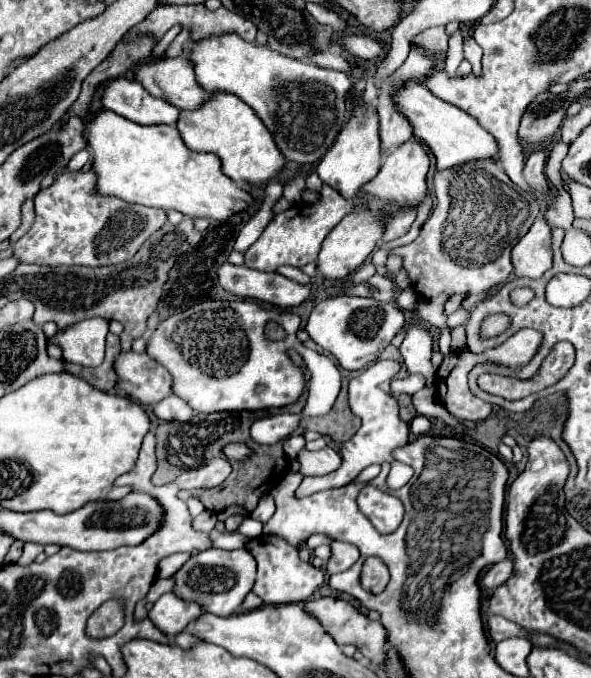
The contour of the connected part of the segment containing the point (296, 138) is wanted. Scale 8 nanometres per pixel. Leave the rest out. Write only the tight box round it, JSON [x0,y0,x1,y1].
[188,34,352,164]

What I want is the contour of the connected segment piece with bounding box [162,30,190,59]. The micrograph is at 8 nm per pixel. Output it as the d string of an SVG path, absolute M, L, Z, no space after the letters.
M182 30L180 34L178 34L178 36L168 46L168 48L162 55L162 58L167 59L182 55L189 38L190 30Z

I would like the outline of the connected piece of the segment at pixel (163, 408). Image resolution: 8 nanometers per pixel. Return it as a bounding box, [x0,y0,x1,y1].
[154,394,194,422]

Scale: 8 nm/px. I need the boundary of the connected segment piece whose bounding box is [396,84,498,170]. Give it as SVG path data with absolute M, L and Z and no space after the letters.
M424 84L400 86L400 90L396 92L396 106L412 122L416 138L424 140L432 148L438 170L460 166L464 162L498 158L498 142L494 140L494 136L486 132L476 118L472 118L458 106L436 98Z

